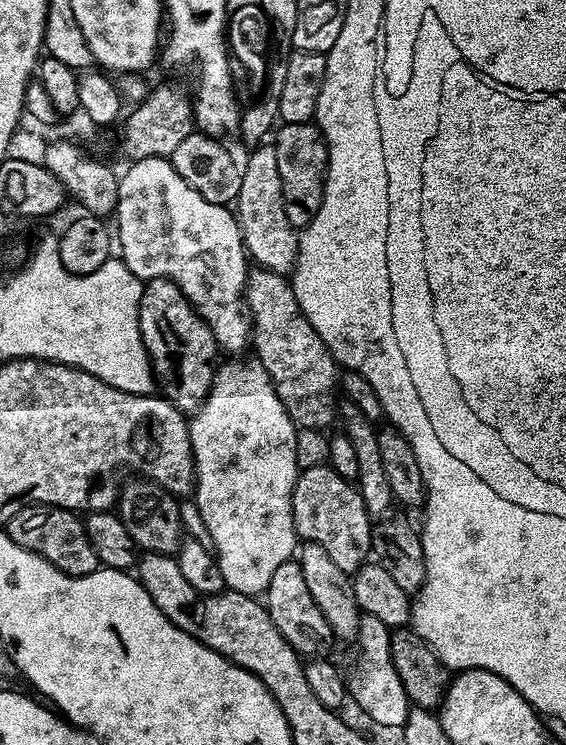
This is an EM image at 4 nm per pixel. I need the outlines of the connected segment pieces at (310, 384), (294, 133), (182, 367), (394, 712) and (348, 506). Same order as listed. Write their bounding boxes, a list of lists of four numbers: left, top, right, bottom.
[[244,266,338,429],[274,122,328,230],[140,278,218,414],[346,615,410,729],[292,464,373,574]]

